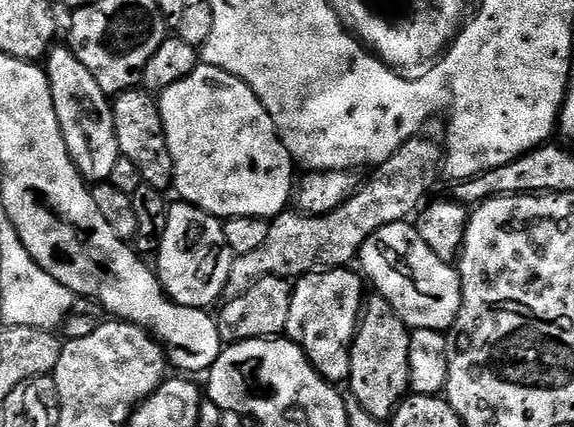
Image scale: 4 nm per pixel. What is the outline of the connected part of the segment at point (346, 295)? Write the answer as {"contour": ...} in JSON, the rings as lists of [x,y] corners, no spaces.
{"contour":[[[347,267],[310,272],[299,277],[292,290],[287,339],[302,349],[318,375],[333,386],[343,385],[350,374],[352,340],[366,299],[364,288],[361,273]]]}

